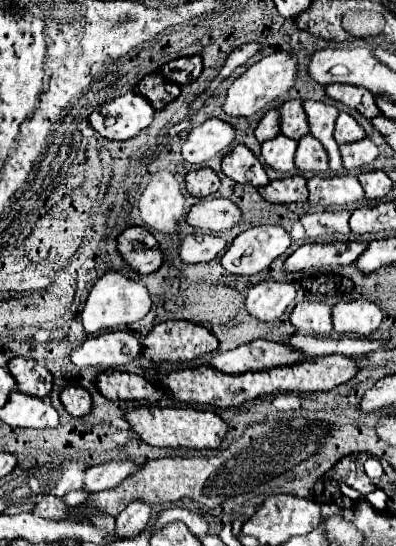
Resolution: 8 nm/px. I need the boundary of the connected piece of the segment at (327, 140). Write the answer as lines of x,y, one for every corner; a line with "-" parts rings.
303,101
303,109
307,113
313,137
319,139
323,143
323,147
327,149
331,171
333,173
343,173
345,167
341,163
339,145
333,139
333,129
335,129
339,109
335,105
327,105
327,103
319,103
319,101

